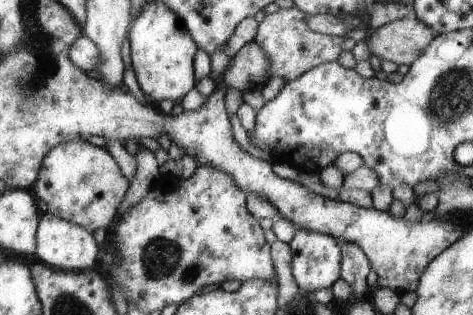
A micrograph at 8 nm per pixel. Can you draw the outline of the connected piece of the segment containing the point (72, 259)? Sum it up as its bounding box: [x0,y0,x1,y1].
[34,212,100,271]

